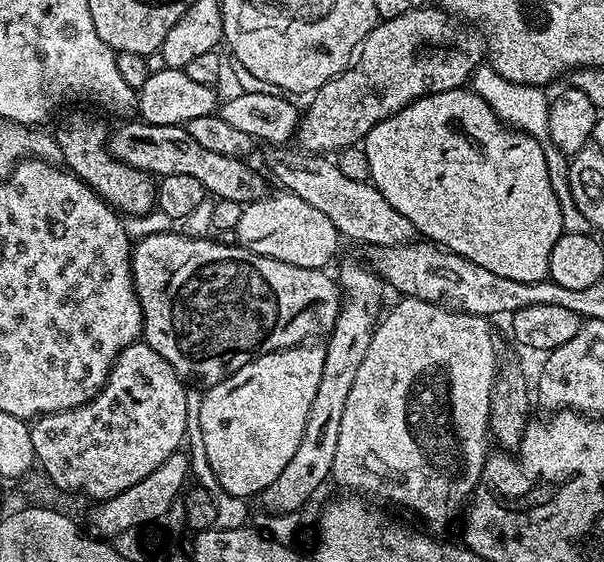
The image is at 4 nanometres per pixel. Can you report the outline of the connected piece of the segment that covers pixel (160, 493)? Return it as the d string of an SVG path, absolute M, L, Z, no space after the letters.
M177 451L158 467L158 471L150 471L142 483L134 483L134 487L126 487L122 495L114 495L110 499L93 504L92 514L88 521L92 524L91 532L104 539L116 537L122 531L130 527L144 527L149 523L147 521L158 522L164 519L167 511L175 501L185 492L188 481L188 457L184 451Z

